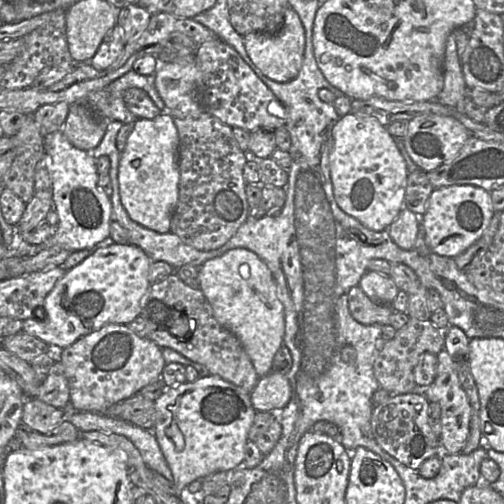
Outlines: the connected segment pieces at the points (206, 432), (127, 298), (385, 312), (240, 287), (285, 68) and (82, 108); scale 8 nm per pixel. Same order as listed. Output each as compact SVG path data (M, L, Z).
M209 375L168 387L154 405L157 422L153 434L180 491L194 480L234 470L244 461L248 432L256 414L250 392Z
M112 243L98 247L81 263L66 271L44 300L43 318L29 318L23 321L22 331L36 336L52 348L66 348L81 337L109 324L128 325L141 314L141 300L151 286L149 271L151 258L138 246Z
M358 285L352 287L348 293L348 307L352 317L364 325L388 325L394 312L392 305L373 302Z
M234 248L223 255L207 260L199 268L199 289L203 292L216 320L241 342L259 377L271 372L276 352L284 345L284 307L278 298L277 286L271 270L254 252Z
M289 7L284 24L276 34L252 32L243 36L246 52L262 74L276 82L289 82L299 73L305 53L305 30L298 14Z
M86 102L70 105L62 132L76 148L92 151L101 142L109 120L96 116Z

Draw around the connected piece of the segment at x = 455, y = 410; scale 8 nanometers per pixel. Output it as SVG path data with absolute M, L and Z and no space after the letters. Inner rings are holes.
M444 348L437 354L437 371L434 381L428 387L420 388L421 394L429 402L440 404L442 426L440 442L447 454L461 453L470 431L471 405L460 384L455 359Z

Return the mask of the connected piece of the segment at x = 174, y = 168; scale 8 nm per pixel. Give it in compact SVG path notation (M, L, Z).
M161 112L153 119L137 119L119 159L121 203L129 217L158 233L168 233L179 196L179 137L173 117Z

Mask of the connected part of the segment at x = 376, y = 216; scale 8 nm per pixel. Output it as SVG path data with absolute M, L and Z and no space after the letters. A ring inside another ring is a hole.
M353 113L340 117L332 132L330 177L335 201L368 229L388 230L404 207L409 174L395 139L377 119Z

